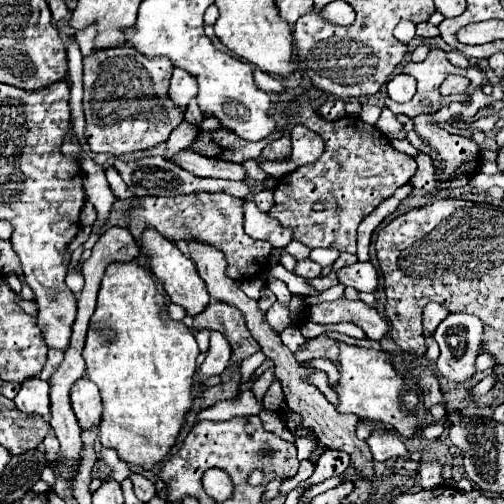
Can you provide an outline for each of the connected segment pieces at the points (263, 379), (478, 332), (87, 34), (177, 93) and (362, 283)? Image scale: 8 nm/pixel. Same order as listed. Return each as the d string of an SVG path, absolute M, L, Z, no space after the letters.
M274 367L266 369L266 371L254 382L251 391L255 394L259 401L262 401L265 392L275 379Z
M449 314L435 330L435 340L441 346L441 354L435 364L439 376L447 378L449 382L465 382L475 374L475 360L481 354L483 346L483 322L477 316Z
M89 26L85 30L75 32L75 40L77 40L83 56L91 54L91 50L93 50L93 38L95 38L95 26Z
M175 68L169 92L171 92L171 100L175 100L175 104L187 106L189 100L193 96L197 96L197 80L195 80L195 76L193 74L189 76L189 72L183 70L183 68Z
M355 262L353 266L345 266L337 272L337 276L343 286L351 286L357 292L375 292L379 286L379 278L371 262Z

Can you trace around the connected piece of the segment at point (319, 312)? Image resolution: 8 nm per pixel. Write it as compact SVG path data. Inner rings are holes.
M339 298L335 302L321 302L309 308L307 312L311 322L317 324L335 324L335 322L353 322L371 340L381 340L389 332L387 320L375 310L365 306L361 300L351 302L347 298Z

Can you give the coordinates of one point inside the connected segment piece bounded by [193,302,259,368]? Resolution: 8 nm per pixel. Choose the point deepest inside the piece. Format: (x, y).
(220, 317)

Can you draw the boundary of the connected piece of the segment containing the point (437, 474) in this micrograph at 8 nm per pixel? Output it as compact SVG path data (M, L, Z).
M439 460L419 462L419 478L421 488L435 488L443 484L443 466Z

